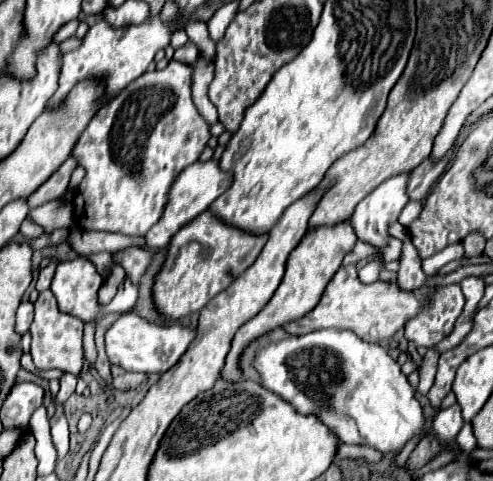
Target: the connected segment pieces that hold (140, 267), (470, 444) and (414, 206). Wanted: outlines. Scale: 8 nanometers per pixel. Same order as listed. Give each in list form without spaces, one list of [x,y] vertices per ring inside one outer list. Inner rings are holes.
[[[137,247],[137,249],[127,249],[127,251],[119,253],[119,263],[125,267],[127,275],[131,277],[131,281],[135,285],[139,283],[139,279],[143,275],[143,271],[147,269],[149,261],[151,261],[151,251],[147,251],[147,249]]]
[[[470,422],[464,423],[455,439],[455,442],[459,448],[465,452],[471,452],[477,447],[477,441],[473,434],[472,424]]]
[[[409,201],[409,203],[405,205],[405,209],[401,211],[401,215],[399,215],[399,223],[405,225],[405,227],[409,227],[409,225],[419,217],[421,207],[423,207],[421,203],[413,203],[413,201]]]

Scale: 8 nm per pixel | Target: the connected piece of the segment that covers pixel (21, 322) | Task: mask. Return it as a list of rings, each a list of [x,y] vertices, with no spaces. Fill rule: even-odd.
[[[25,299],[25,301],[21,301],[21,305],[17,309],[17,331],[21,331],[21,335],[23,335],[31,323],[33,323],[33,303],[29,299]]]

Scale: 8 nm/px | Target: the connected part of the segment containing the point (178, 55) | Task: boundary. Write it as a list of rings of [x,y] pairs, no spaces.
[[[187,41],[183,47],[179,47],[179,49],[175,51],[173,59],[177,59],[177,61],[183,61],[183,63],[193,63],[193,61],[197,59],[197,55],[199,55],[199,49],[197,49],[197,45],[193,45],[193,41]]]

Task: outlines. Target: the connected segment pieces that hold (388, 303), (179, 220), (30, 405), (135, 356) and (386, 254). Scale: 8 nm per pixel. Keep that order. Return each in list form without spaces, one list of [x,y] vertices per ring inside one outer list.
[[[355,265],[341,266],[341,269],[333,275],[331,283],[327,285],[319,305],[303,319],[297,319],[297,321],[285,325],[285,331],[289,331],[291,335],[305,335],[305,333],[311,333],[317,329],[335,327],[335,329],[349,329],[357,337],[367,339],[369,343],[371,341],[379,343],[383,339],[393,337],[399,329],[405,327],[405,323],[409,319],[419,315],[427,307],[429,297],[435,293],[435,289],[437,287],[425,285],[415,291],[403,291],[397,281],[393,281],[393,283],[375,281],[375,283],[365,285],[359,281]]]
[[[207,161],[207,163],[193,163],[189,167],[185,167],[177,179],[173,181],[171,189],[169,189],[169,195],[167,195],[167,205],[163,209],[163,215],[161,219],[155,223],[155,227],[145,235],[145,241],[151,249],[165,249],[171,241],[171,237],[185,225],[189,223],[191,219],[195,219],[197,215],[201,215],[209,205],[211,201],[215,201],[225,189],[229,189],[229,183],[231,183],[233,175],[231,173],[225,173],[219,169],[217,161]]]
[[[17,383],[1,407],[1,421],[5,429],[23,427],[29,423],[33,411],[43,405],[45,389],[35,383]]]
[[[121,315],[105,333],[105,351],[113,365],[119,365],[127,371],[143,371],[143,373],[163,373],[171,369],[179,357],[185,353],[189,343],[195,339],[195,331],[181,325],[153,325],[139,315]]]
[[[396,238],[389,240],[389,245],[383,249],[383,260],[385,263],[398,260],[401,257],[402,241]]]

